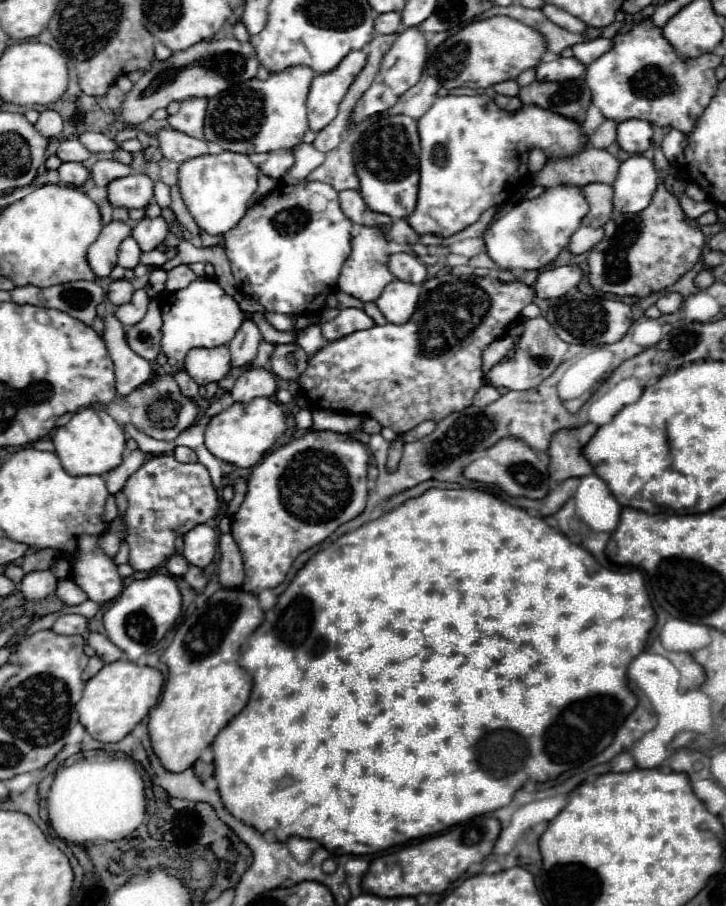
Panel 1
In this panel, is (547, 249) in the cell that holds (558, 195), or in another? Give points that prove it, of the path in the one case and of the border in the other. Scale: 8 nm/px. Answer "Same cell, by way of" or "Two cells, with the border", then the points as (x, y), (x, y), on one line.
Same cell, by way of (551, 222)

